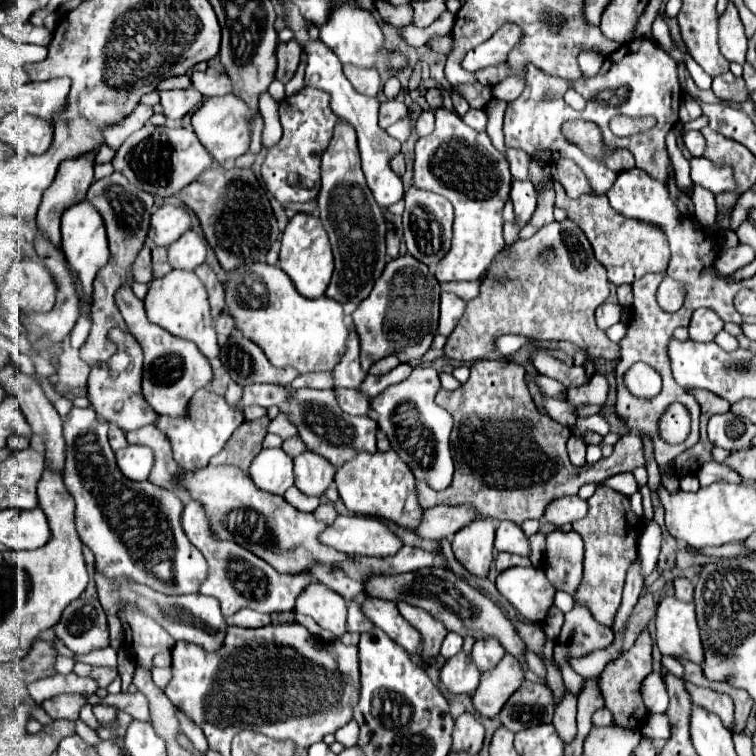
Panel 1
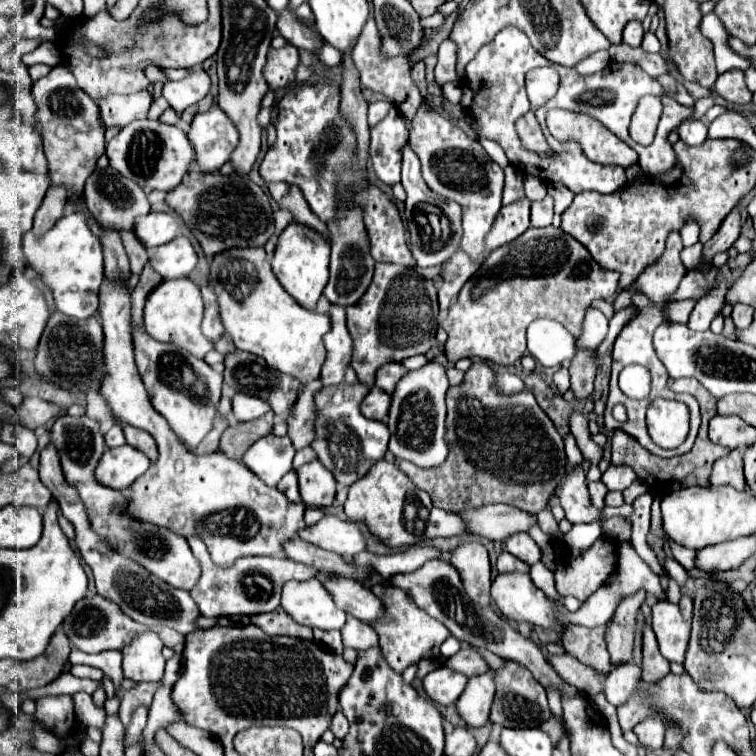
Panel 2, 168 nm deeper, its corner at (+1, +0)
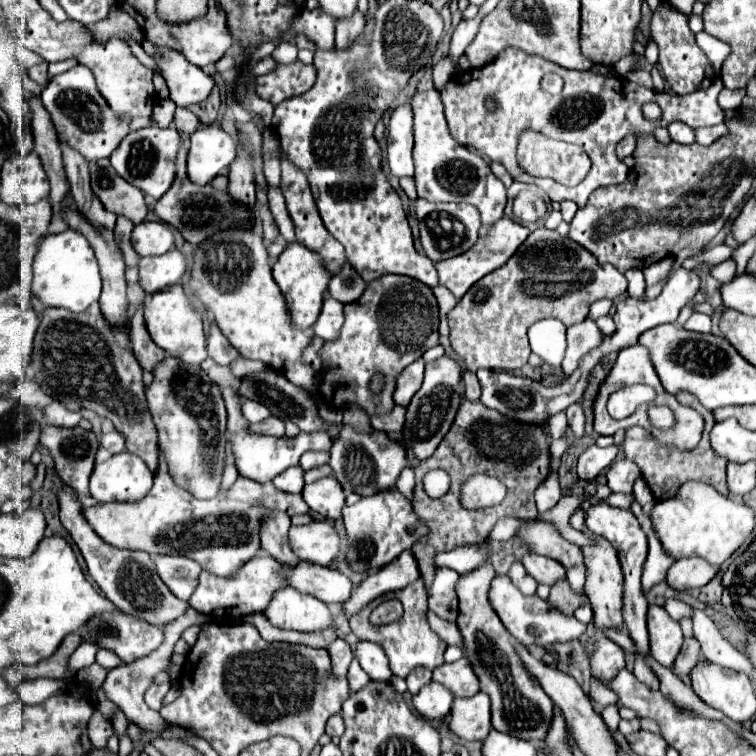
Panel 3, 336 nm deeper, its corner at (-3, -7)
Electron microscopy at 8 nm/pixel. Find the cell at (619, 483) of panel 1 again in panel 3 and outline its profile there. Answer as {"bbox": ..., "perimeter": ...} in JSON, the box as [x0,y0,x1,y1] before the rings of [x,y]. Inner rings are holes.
{"bbox":[606,458,640,494],"perimeter":[[[622,458],[622,460],[616,460],[608,468],[608,474],[606,476],[608,476],[608,488],[612,492],[630,494],[636,476],[640,476],[640,468],[636,468],[636,464],[632,464],[630,460]]]}

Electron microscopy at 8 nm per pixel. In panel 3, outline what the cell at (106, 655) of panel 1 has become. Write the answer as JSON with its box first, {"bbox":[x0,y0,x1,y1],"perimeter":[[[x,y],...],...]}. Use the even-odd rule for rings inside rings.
{"bbox":[112,712,130,738],"perimeter":[[[118,712],[118,716],[112,720],[112,726],[114,726],[114,734],[120,738],[120,736],[126,736],[128,734],[130,720],[122,712]]]}

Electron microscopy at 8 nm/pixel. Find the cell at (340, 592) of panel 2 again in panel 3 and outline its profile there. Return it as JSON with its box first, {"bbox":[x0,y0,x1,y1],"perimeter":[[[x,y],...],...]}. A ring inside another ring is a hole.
{"bbox":[284,560,352,604],"perimeter":[[[300,560],[300,564],[284,568],[284,580],[288,580],[288,584],[298,592],[312,594],[326,604],[342,604],[352,594],[352,582],[346,574],[308,560]]]}

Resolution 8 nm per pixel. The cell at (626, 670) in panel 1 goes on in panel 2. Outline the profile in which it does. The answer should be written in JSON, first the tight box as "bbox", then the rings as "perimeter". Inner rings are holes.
{"bbox":[606,591,646,665],"perimeter":[[[638,591],[632,597],[626,597],[614,613],[614,621],[612,621],[612,625],[608,629],[608,637],[606,637],[612,665],[624,665],[624,663],[632,661],[634,637],[636,637],[636,617],[638,617],[644,597],[646,597],[644,591]]]}

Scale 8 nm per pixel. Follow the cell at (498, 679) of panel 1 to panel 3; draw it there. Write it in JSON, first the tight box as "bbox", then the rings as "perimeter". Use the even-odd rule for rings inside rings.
{"bbox":[448,692,490,742],"perimeter":[[[478,692],[472,698],[456,698],[450,712],[448,730],[468,742],[484,740],[490,732],[490,698]]]}

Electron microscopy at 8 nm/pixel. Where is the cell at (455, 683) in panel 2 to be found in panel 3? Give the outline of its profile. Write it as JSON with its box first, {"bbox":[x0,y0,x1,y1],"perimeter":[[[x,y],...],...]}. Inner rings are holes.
{"bbox":[412,682,454,720],"perimeter":[[[436,682],[426,684],[412,700],[416,712],[428,720],[440,720],[448,716],[452,702],[454,702],[452,692]]]}

